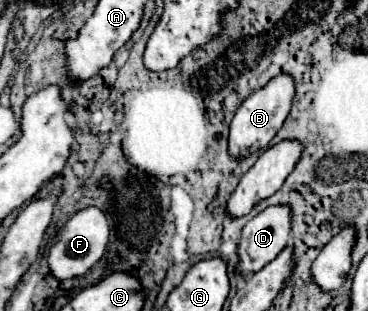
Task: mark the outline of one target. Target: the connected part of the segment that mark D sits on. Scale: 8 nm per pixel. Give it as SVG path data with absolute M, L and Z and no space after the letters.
M268 206L252 218L240 234L238 242L238 276L248 276L272 262L290 240L290 208Z

